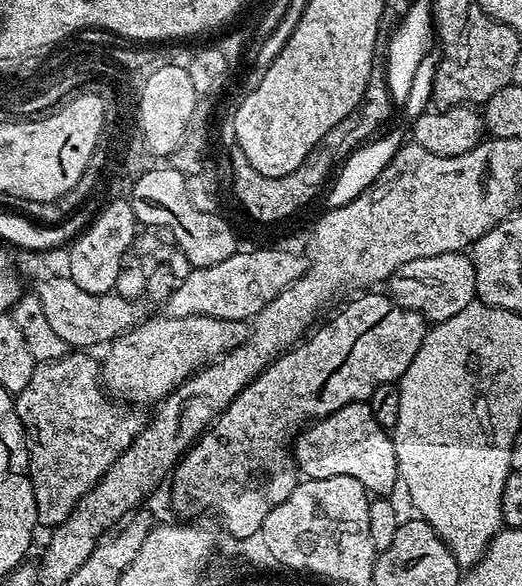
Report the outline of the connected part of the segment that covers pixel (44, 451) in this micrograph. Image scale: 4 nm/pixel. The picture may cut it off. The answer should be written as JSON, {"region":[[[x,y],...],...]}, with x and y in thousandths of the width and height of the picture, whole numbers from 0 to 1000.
{"region":[[[132,599],[109,616],[80,616],[65,628],[59,654],[31,672],[33,706],[56,763],[56,816],[63,826],[73,898],[107,899],[119,896],[128,879],[190,824],[193,812],[228,783],[228,776],[266,742],[274,724],[264,700],[255,695],[234,696],[205,676],[190,642],[188,611],[169,609],[163,599]]]}

